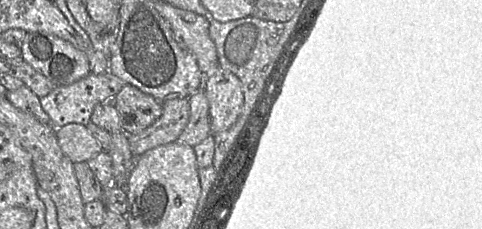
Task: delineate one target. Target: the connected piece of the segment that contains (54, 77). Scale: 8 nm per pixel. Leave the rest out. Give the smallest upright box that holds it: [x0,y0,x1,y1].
[20,33,90,89]

